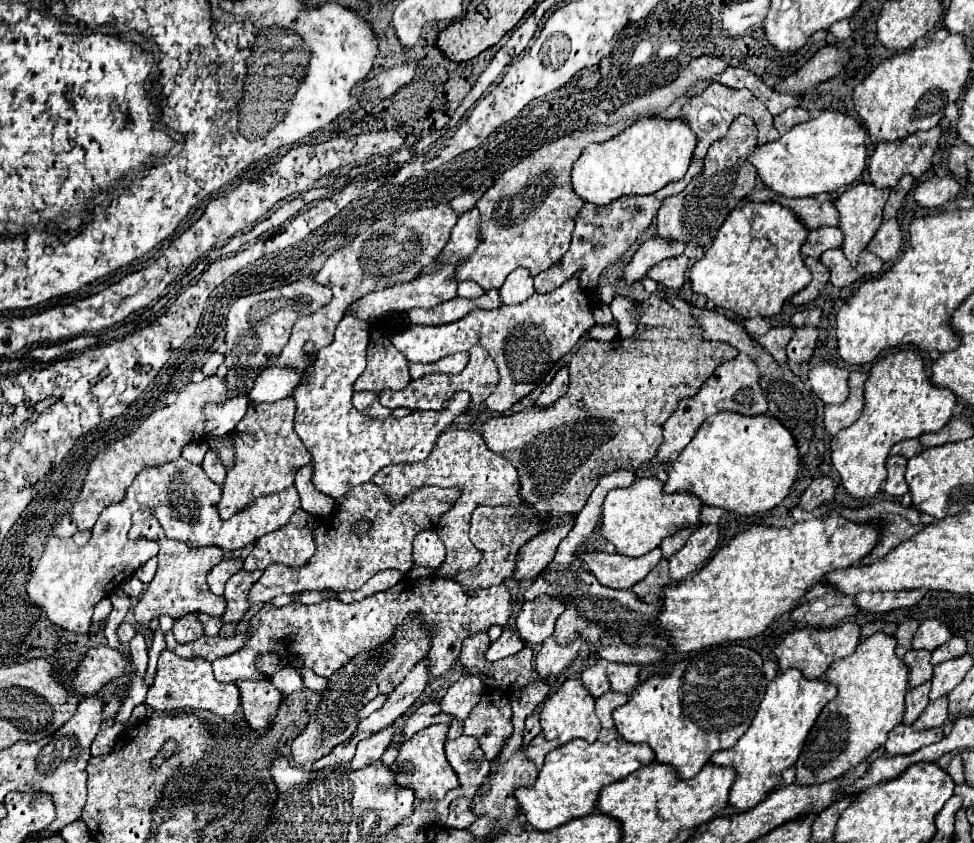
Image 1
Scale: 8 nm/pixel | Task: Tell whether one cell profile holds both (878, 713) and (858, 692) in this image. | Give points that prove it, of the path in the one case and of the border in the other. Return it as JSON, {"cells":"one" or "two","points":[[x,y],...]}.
{"cells":"one","points":[[871,716]]}

